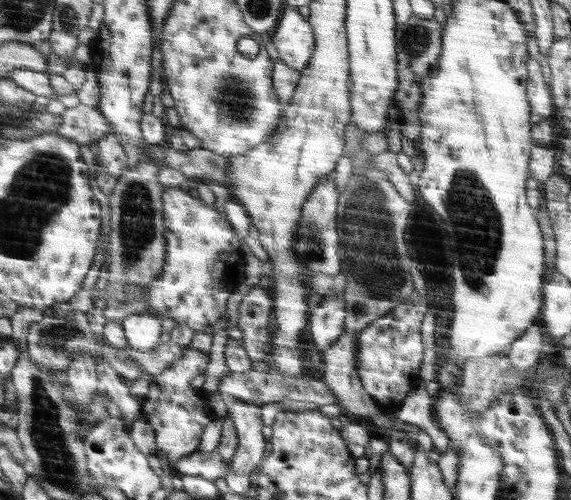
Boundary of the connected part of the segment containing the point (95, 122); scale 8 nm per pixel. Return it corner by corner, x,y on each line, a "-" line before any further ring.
77,105
65,109
61,115
61,123
53,126
53,132
75,140
75,143
89,145
91,142
99,143
105,134
113,134
112,126
95,107

